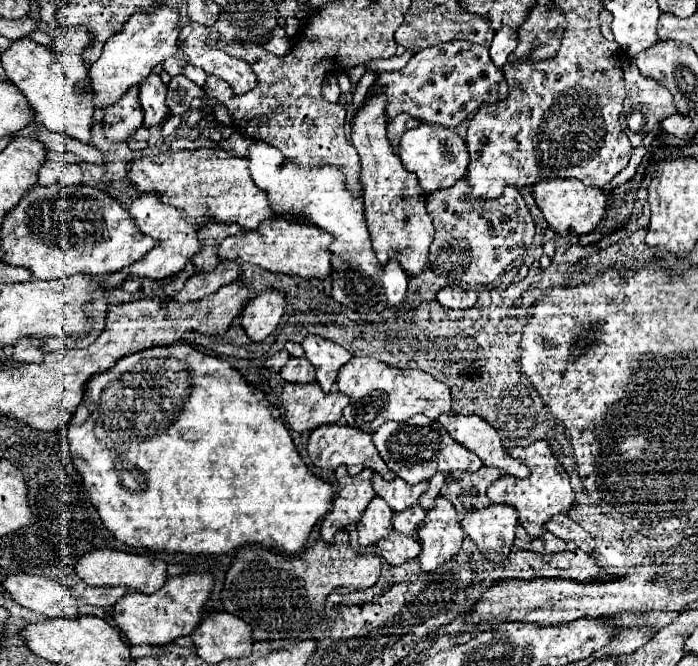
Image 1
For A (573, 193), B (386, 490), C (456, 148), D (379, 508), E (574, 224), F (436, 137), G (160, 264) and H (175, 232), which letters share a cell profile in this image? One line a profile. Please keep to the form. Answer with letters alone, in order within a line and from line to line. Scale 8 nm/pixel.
A E
B
C F
D
G H

